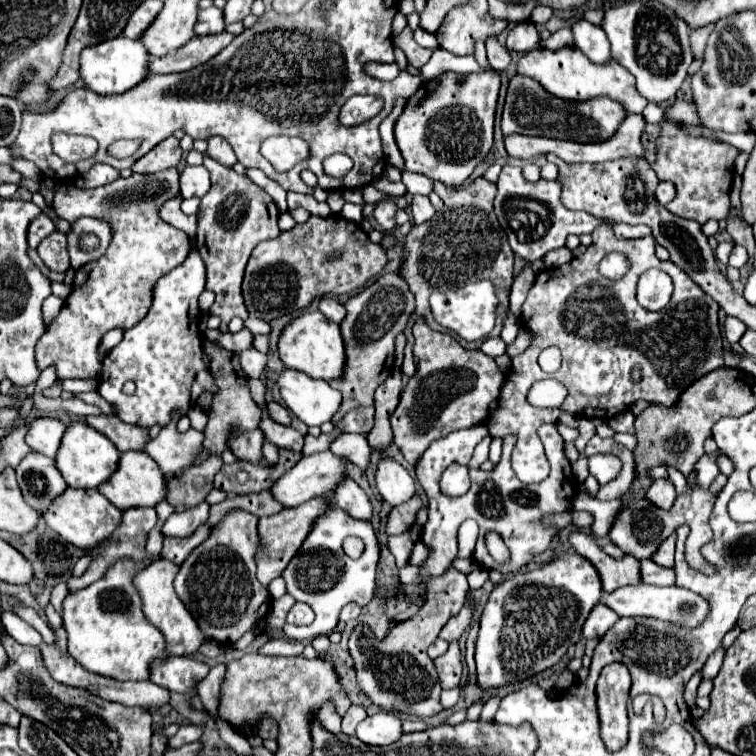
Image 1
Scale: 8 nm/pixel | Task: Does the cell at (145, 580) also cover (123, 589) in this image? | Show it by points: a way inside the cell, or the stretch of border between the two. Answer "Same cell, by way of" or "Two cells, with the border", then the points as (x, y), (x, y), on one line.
Two cells, with the border (158, 557), (151, 565), (144, 567), (139, 573), (136, 573), (136, 576), (133, 578), (134, 587), (141, 597), (142, 613), (149, 622)

